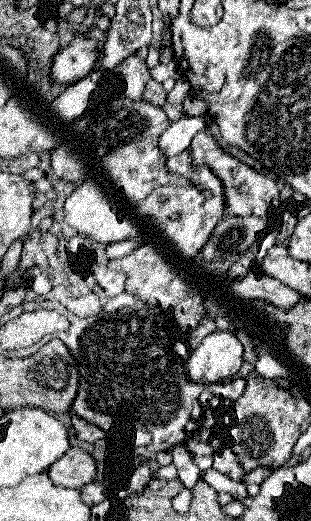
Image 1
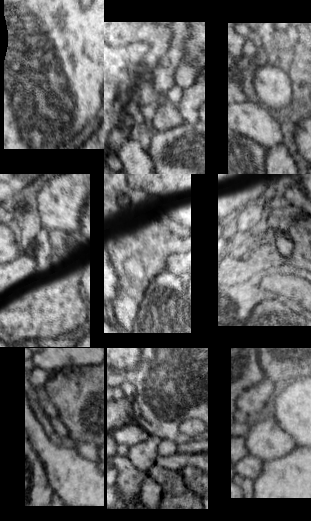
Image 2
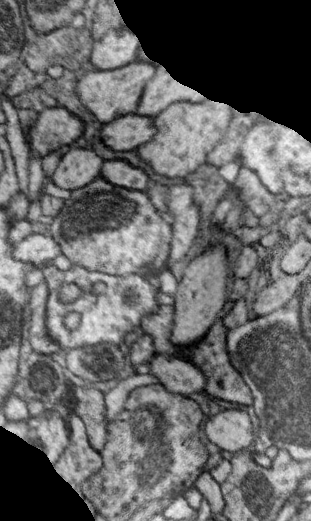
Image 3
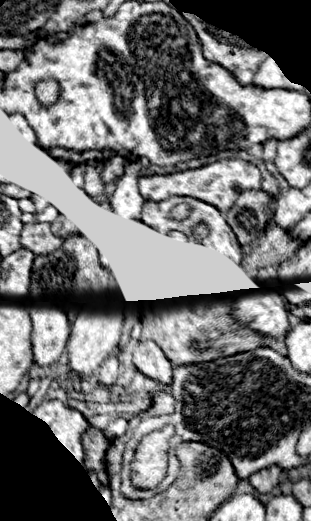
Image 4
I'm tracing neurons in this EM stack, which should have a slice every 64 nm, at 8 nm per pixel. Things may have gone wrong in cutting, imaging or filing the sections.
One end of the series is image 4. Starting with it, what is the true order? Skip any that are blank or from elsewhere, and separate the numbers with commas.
4, 1, 2, 3

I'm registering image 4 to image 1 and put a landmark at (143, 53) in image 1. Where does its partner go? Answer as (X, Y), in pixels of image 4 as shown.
(23, 216)

